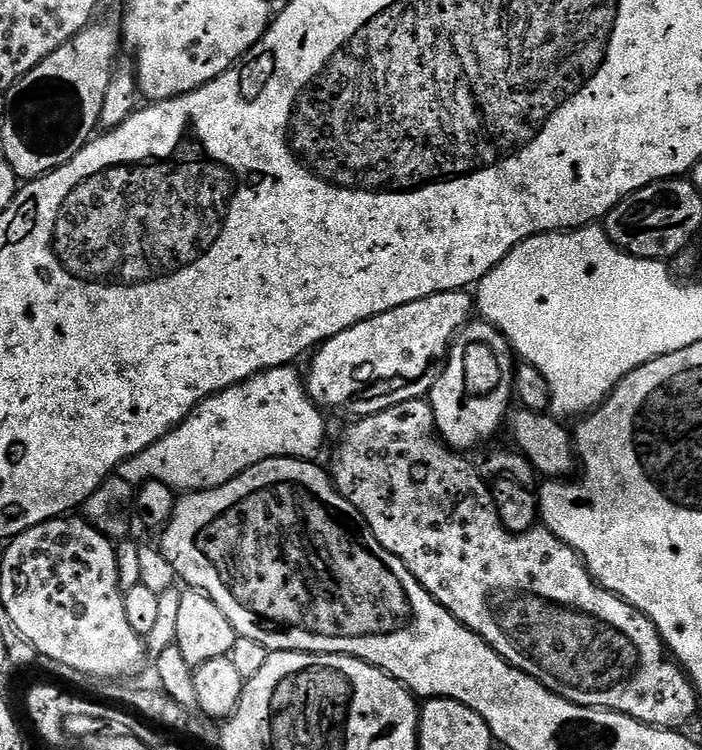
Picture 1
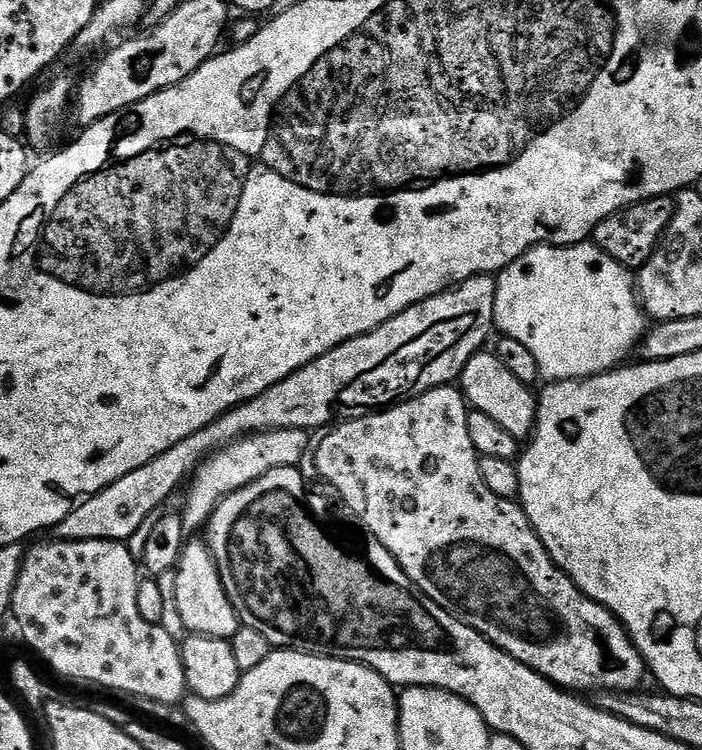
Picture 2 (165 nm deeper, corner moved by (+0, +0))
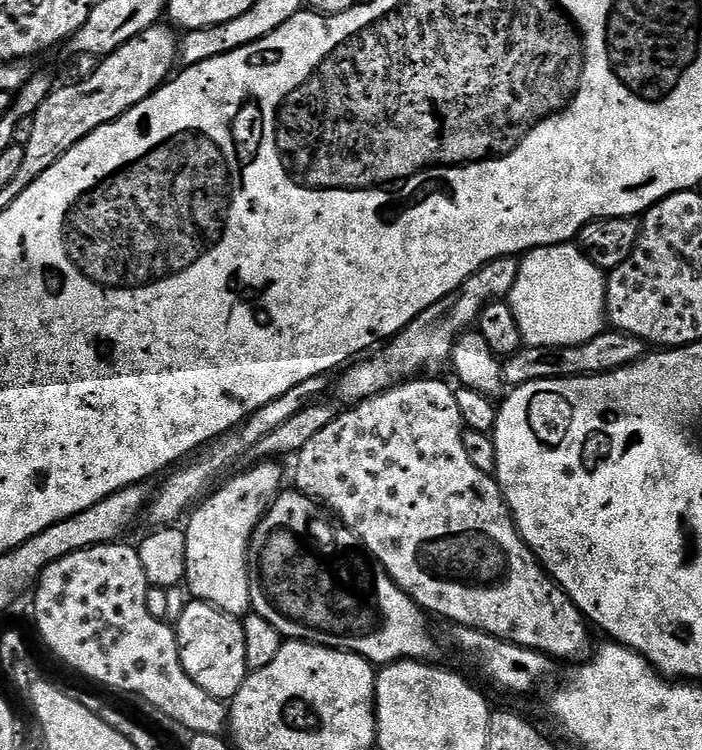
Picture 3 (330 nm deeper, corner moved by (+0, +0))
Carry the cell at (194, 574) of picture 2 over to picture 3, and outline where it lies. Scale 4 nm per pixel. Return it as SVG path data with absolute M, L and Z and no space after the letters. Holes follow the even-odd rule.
M265 462L245 467L241 476L226 481L216 493L213 491L197 504L187 517L184 578L192 600L213 604L218 610L237 618L252 611L250 582L253 577L250 575L248 549L252 543L252 531L259 526L260 519L285 487L284 472L278 465Z

